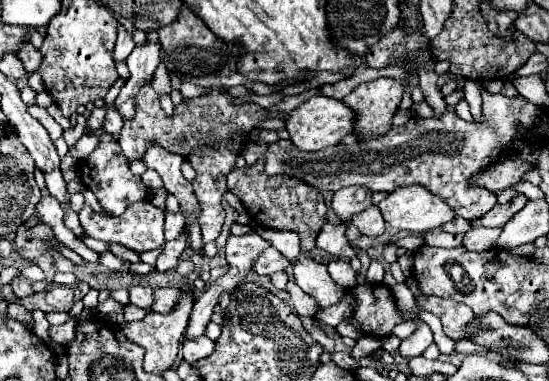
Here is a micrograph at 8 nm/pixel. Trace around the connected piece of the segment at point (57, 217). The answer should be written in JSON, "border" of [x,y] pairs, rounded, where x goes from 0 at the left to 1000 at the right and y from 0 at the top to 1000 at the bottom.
{"border":[[[80,514],[69,530],[66,546],[66,572],[73,588],[87,593],[98,609],[98,625],[124,646],[128,656],[135,656],[142,672],[149,672],[160,688],[179,688],[179,667],[171,656],[164,656],[142,619],[135,619],[135,609],[128,609],[117,588],[117,551],[109,541],[106,525],[98,525],[98,514]]]}

